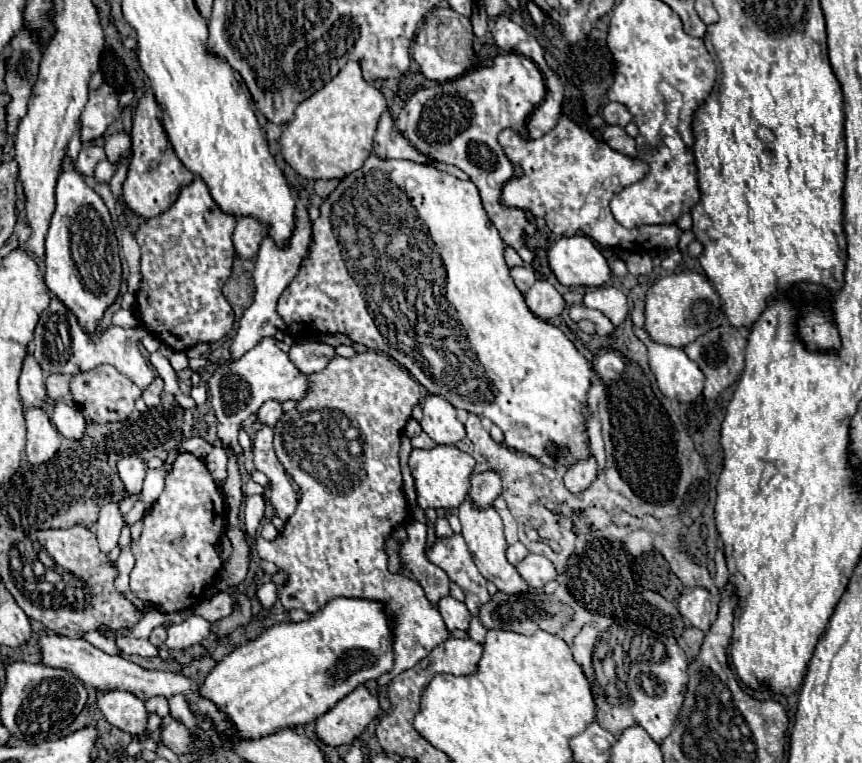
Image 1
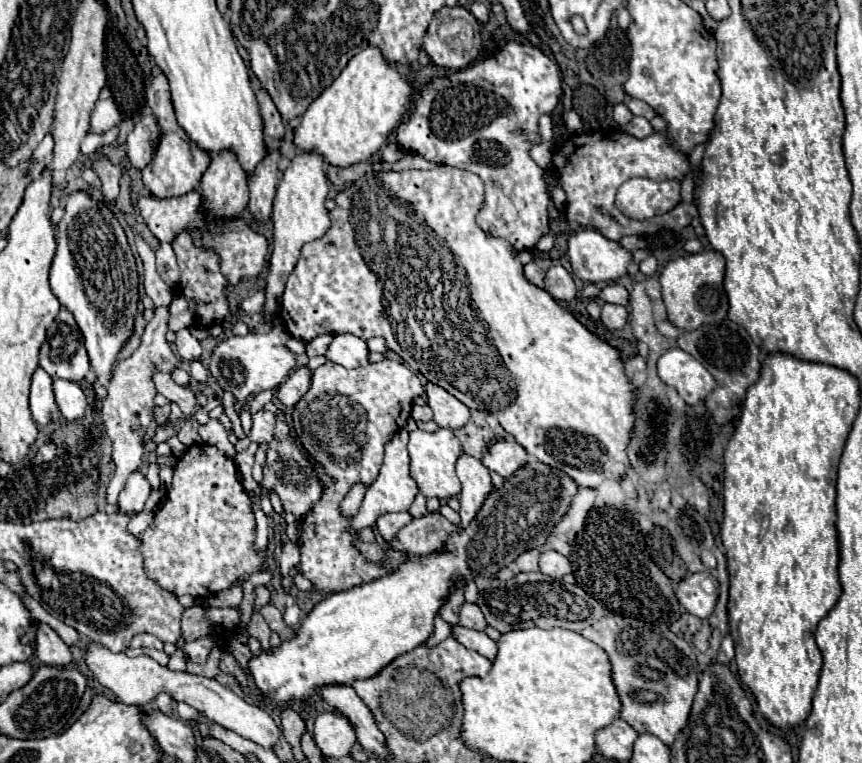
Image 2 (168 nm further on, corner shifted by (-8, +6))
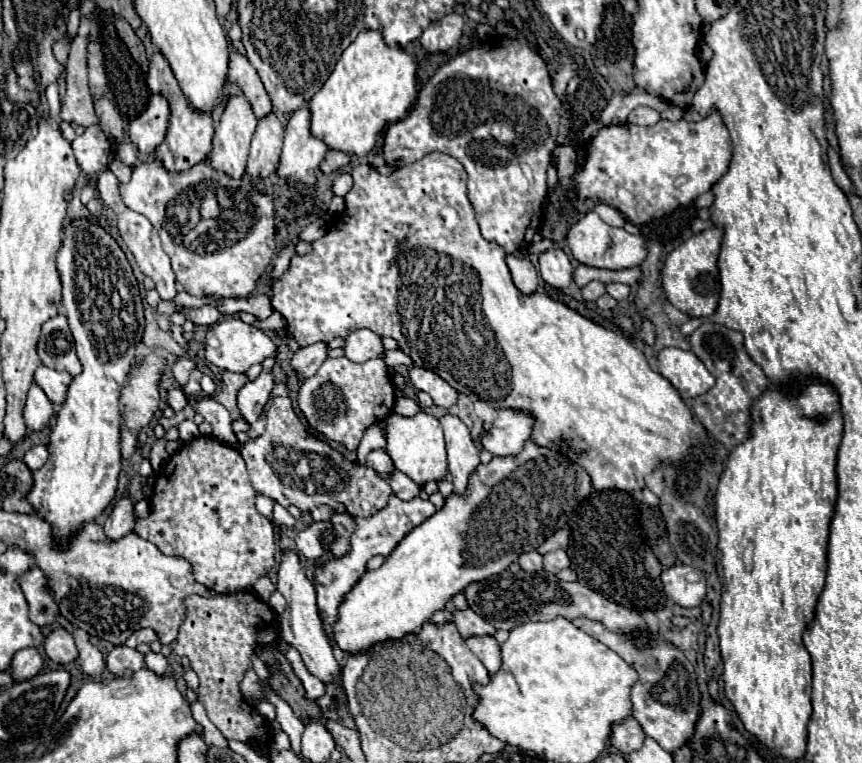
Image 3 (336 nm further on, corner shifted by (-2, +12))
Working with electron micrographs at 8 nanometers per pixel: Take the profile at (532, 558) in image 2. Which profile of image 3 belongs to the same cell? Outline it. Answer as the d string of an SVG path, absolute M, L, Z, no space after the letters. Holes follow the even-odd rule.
M536 550L520 554L518 562L520 562L522 570L526 570L526 572L538 572L538 570L542 570L542 556Z

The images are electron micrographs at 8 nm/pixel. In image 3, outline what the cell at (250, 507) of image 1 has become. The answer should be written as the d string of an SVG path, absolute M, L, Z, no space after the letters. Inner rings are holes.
M256 496L256 508L258 508L258 512L262 514L262 516L266 516L266 518L270 518L272 516L272 504L274 504L274 500L272 498L268 498L268 496Z

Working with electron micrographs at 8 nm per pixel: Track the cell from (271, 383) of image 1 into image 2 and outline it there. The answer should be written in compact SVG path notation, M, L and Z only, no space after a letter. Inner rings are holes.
M276 324L270 332L264 334L246 334L246 336L230 336L216 344L212 352L210 372L222 386L222 390L228 390L236 396L236 410L240 412L242 402L248 394L258 394L266 388L280 386L296 366L296 356L286 348L288 332L282 324Z

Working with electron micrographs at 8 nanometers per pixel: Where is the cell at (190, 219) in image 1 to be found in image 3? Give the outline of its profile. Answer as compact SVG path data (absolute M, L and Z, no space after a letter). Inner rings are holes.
M232 94L226 104L224 104L224 112L220 116L220 122L216 126L214 132L214 140L212 140L212 154L208 158L208 162L212 164L212 168L216 168L218 172L224 172L236 180L240 180L240 176L244 176L246 170L246 158L248 158L248 148L250 148L250 138L254 134L258 120L252 112L252 106L248 104L248 100L242 94Z

